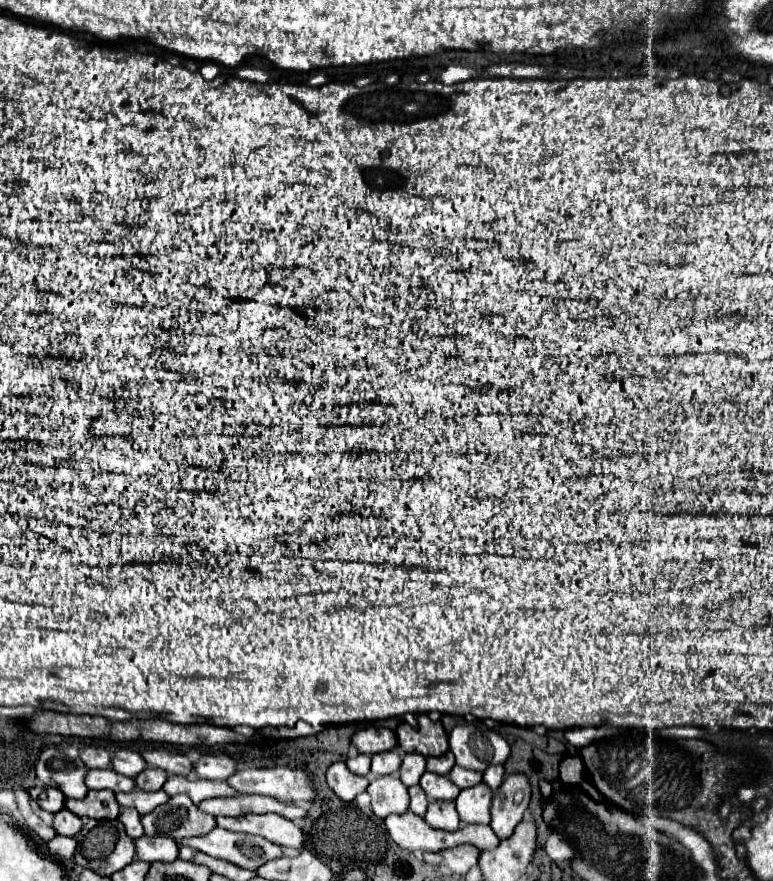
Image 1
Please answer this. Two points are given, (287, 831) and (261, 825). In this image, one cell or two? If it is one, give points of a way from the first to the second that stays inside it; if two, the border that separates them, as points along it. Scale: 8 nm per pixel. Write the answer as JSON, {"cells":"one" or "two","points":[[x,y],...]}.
{"cells":"one","points":[[274,827]]}

